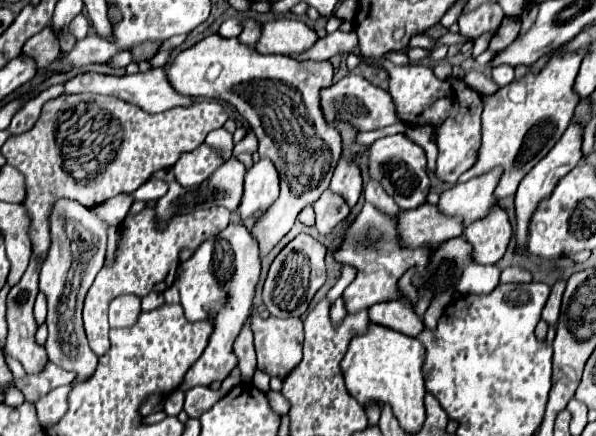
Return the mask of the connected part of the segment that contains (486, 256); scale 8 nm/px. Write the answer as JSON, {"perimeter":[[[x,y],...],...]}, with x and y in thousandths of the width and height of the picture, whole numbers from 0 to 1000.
{"perimeter":[[[827,470],[824,484],[810,502],[794,507],[777,539],[784,539],[784,553],[794,562],[797,603],[834,603],[847,585],[857,548],[857,507],[851,479]]]}

